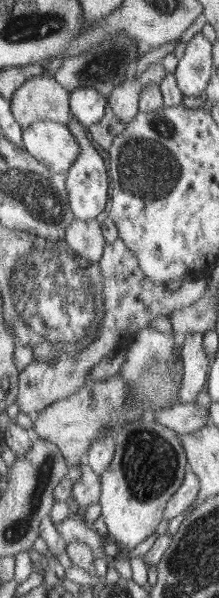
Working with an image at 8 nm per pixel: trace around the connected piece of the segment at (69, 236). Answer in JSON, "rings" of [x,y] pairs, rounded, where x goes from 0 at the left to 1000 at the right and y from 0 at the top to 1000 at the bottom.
{"rings":[[[333,366],[301,380],[292,398],[320,415],[338,416],[374,433],[452,438],[475,425],[479,405],[438,368]]]}

